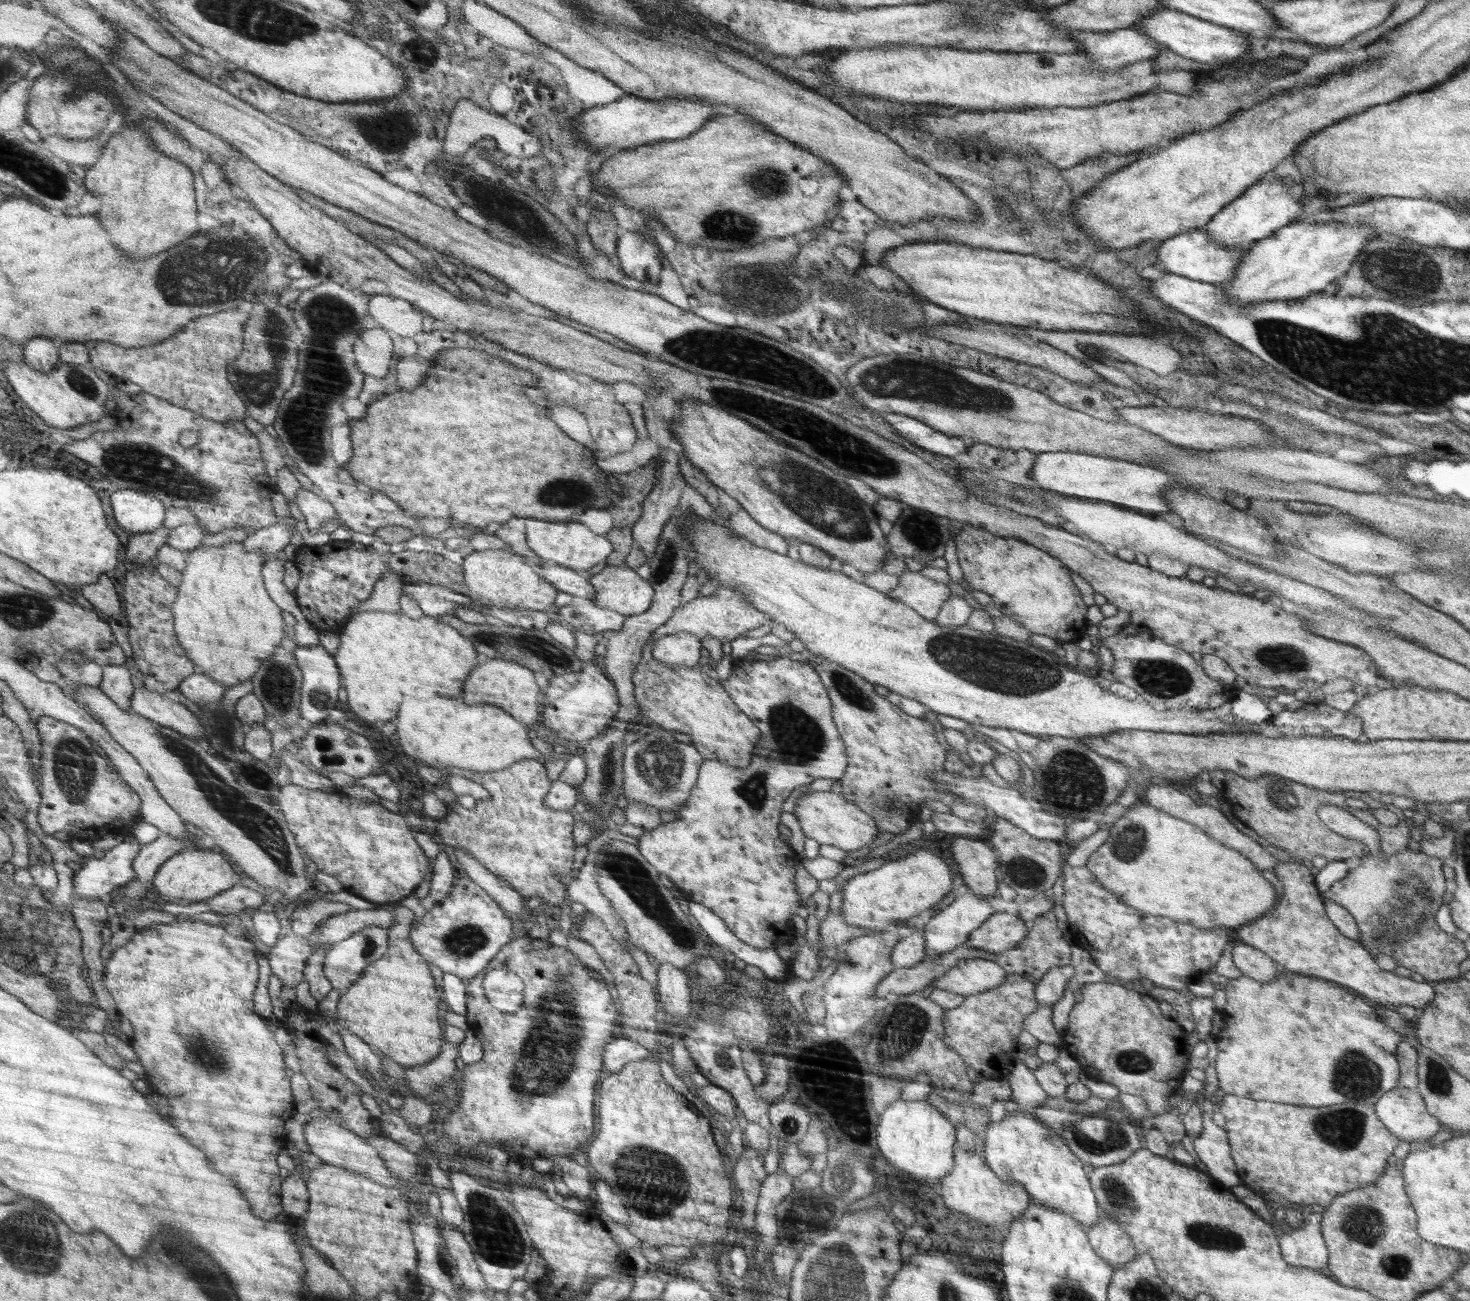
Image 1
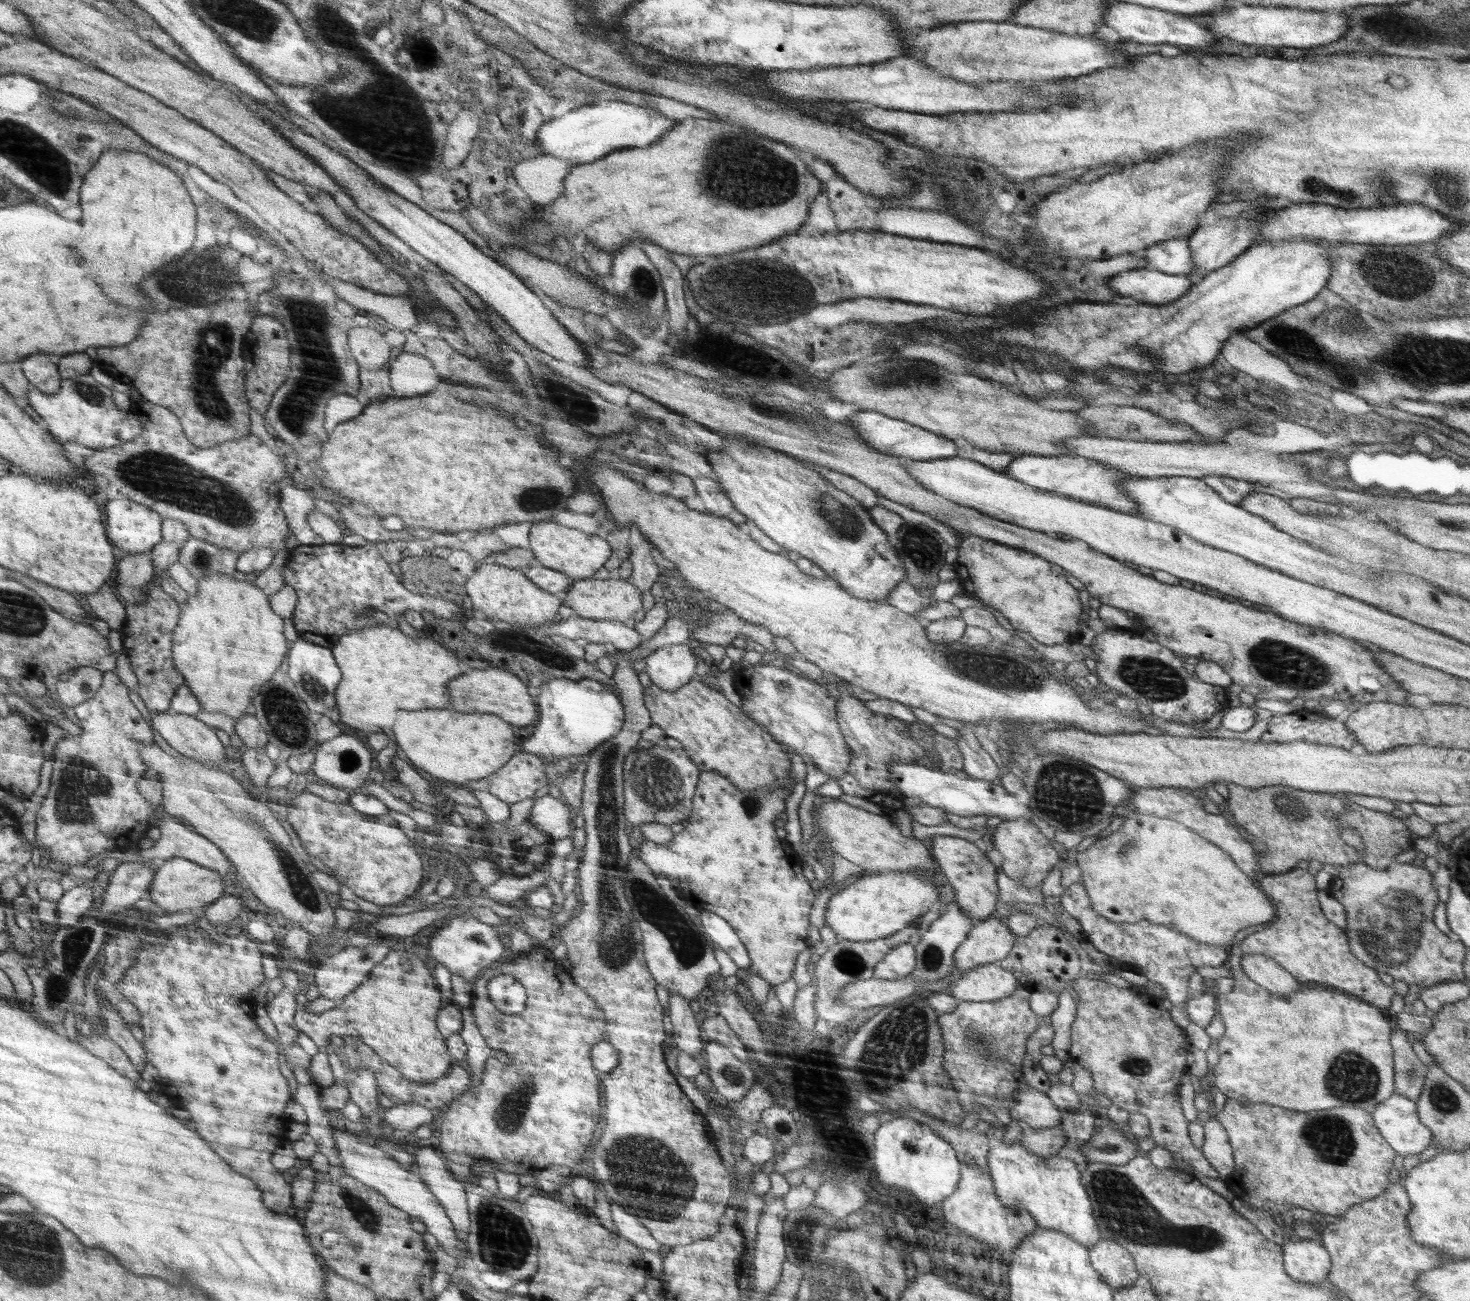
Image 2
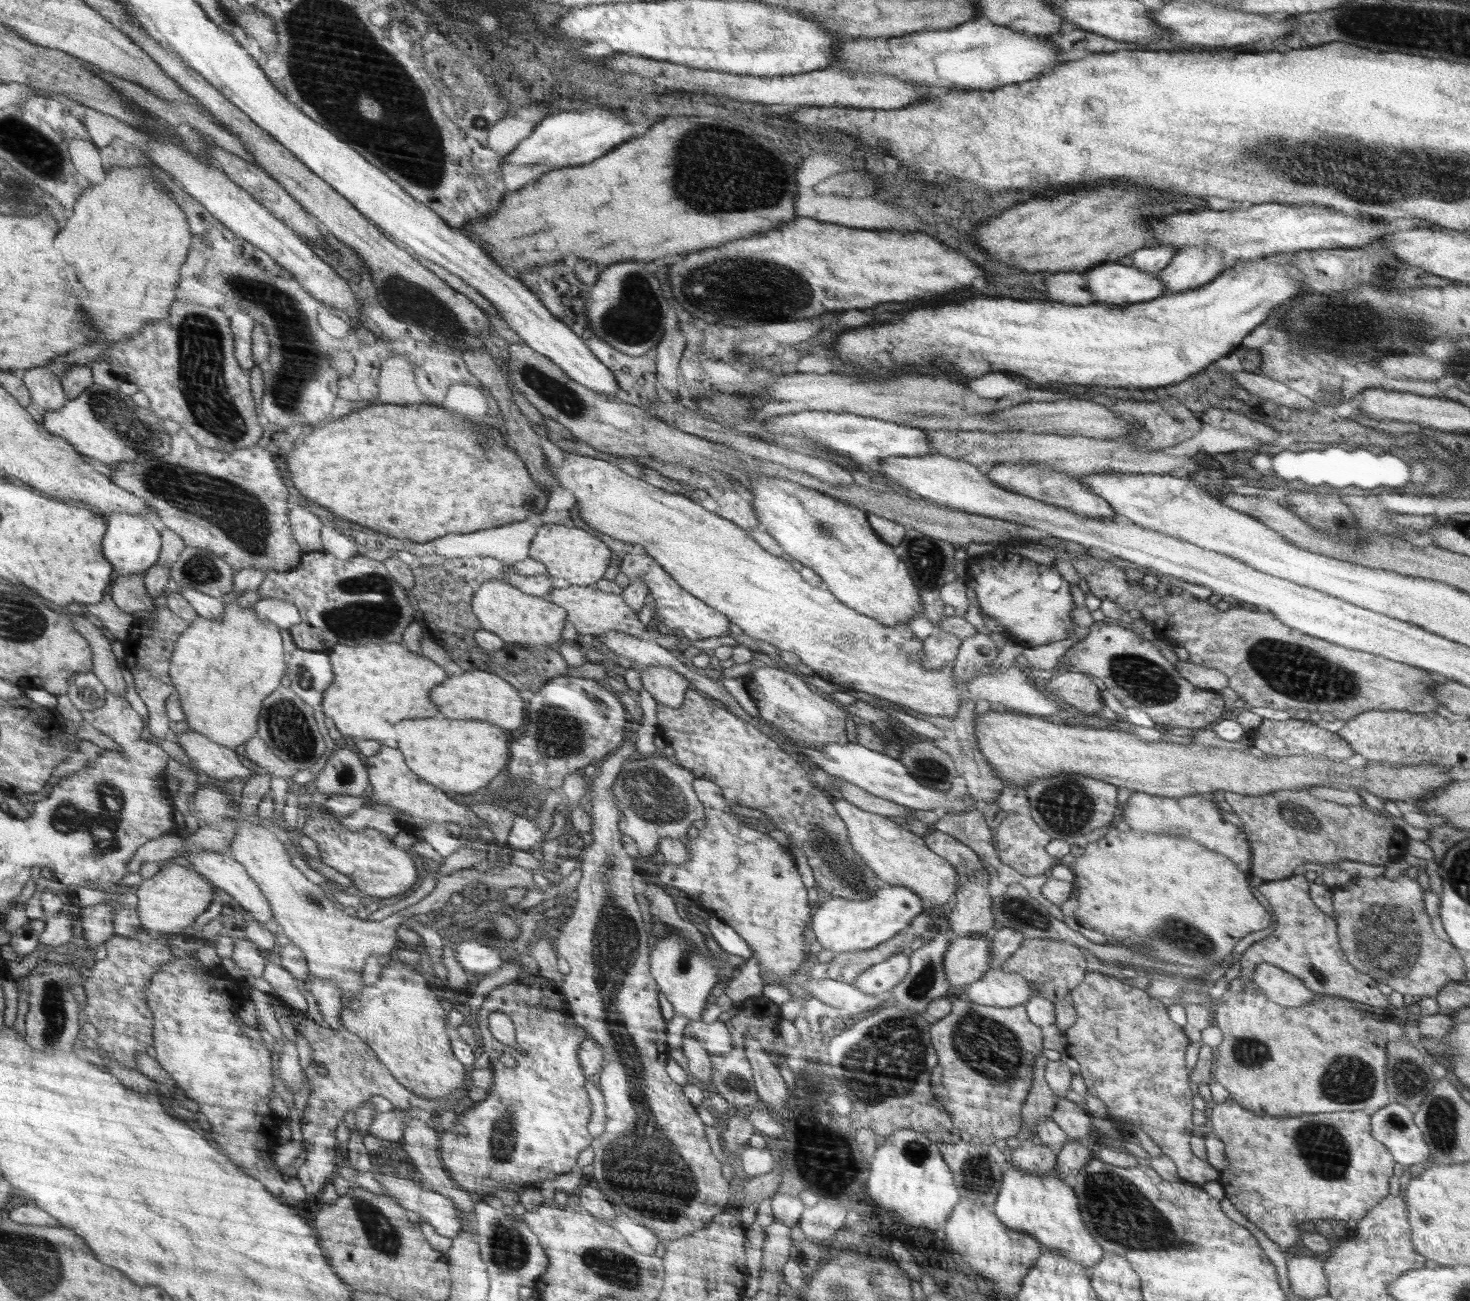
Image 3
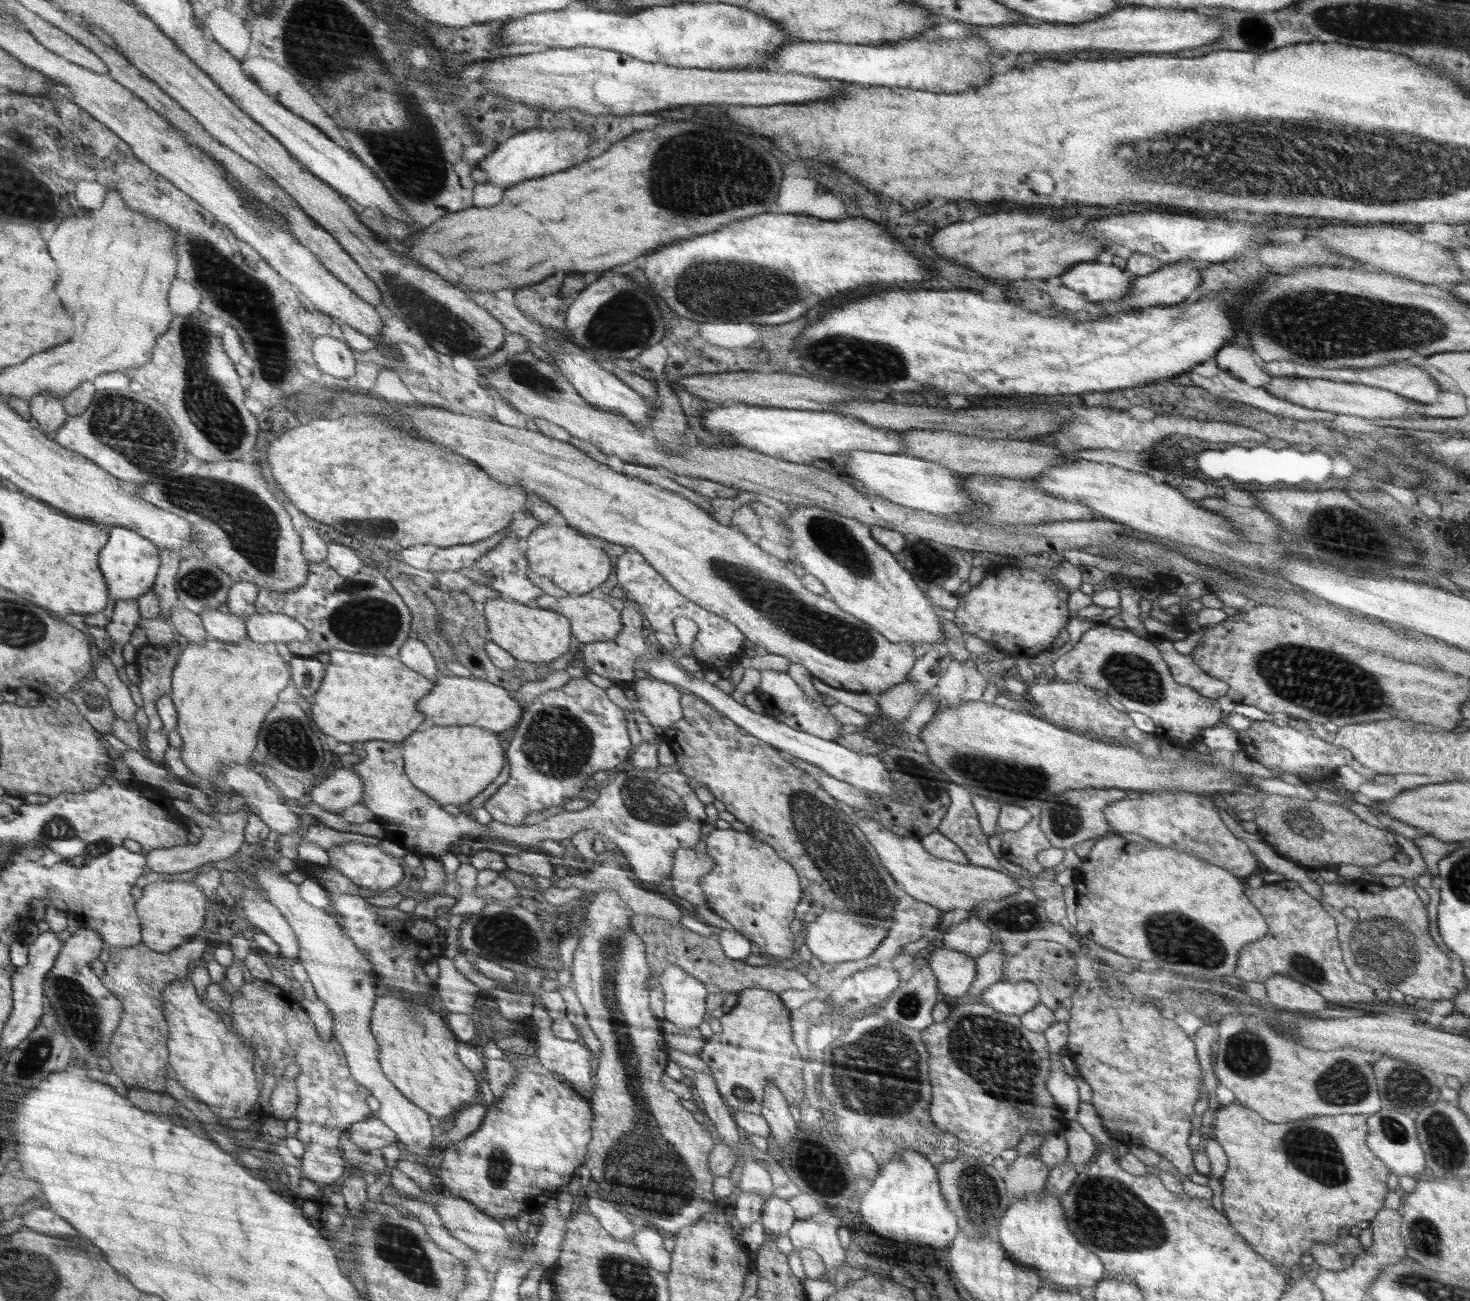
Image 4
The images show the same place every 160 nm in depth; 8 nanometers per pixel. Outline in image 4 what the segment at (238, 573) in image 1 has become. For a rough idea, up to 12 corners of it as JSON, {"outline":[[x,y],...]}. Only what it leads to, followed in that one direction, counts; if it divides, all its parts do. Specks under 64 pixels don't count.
{"outline":[[185,643],[170,697],[182,762],[253,764],[291,682],[274,643]]}

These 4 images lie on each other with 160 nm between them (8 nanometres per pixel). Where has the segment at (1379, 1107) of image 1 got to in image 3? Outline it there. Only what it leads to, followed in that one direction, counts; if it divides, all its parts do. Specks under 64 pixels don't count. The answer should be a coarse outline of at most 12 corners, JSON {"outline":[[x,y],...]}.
{"outline":[[1388,1103],[1371,1133],[1402,1166],[1430,1160],[1414,1109]]}

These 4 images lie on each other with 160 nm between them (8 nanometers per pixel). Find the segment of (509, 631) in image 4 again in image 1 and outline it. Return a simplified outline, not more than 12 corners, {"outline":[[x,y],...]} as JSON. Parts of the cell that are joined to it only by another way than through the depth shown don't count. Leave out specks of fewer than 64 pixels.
{"outline":[[512,548],[462,564],[468,597],[548,611],[556,588]]}

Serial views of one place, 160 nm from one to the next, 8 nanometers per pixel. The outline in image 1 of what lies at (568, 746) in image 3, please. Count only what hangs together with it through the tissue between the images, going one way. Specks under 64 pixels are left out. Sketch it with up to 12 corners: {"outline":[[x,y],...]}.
{"outline":[[596,659],[552,677],[542,733],[562,743],[604,733],[621,708]]}

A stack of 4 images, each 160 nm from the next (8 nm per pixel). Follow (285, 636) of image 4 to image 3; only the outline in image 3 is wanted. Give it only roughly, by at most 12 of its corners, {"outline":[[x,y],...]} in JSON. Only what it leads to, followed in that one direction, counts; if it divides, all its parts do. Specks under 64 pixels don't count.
{"outline":[[261,599],[254,606],[259,620],[278,628],[302,624],[289,601]]}

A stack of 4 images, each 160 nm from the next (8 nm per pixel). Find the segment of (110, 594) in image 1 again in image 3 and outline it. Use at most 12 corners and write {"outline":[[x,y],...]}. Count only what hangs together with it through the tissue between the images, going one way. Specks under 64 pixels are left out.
{"outline":[[107,593],[84,609],[100,619],[109,636],[127,640],[133,615]]}

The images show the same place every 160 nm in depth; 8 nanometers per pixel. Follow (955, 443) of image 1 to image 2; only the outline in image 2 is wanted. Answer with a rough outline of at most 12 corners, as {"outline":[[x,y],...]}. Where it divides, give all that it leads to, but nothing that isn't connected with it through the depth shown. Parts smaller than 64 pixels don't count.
{"outline":[[858,411],[846,423],[878,452],[904,460],[958,454],[949,437]]}

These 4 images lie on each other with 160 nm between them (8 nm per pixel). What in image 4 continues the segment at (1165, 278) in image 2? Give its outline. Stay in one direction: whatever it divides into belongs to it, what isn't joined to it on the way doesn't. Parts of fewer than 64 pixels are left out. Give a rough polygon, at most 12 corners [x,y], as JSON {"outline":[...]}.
{"outline":[[1110,261],[1082,262],[1062,284],[1090,303],[1118,300],[1136,276]]}

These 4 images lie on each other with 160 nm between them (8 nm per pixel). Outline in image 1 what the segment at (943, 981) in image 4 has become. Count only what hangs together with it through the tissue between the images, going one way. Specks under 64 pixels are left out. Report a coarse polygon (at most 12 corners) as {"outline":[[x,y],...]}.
{"outline":[[994,913],[965,943],[988,953],[1015,948],[1029,933],[1019,915]]}

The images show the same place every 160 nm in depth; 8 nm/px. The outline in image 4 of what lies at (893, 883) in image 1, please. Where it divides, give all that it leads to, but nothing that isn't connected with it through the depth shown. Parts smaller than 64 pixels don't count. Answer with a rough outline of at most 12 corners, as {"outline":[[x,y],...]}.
{"outline":[[823,912],[803,943],[836,966],[873,955],[889,918],[874,927],[846,912]]}

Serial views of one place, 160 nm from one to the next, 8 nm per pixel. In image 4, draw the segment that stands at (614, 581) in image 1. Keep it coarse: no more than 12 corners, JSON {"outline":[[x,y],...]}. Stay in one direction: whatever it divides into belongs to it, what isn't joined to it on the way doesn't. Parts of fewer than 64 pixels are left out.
{"outline":[[590,594],[532,605],[569,617],[581,645],[612,640],[624,628],[620,611]]}

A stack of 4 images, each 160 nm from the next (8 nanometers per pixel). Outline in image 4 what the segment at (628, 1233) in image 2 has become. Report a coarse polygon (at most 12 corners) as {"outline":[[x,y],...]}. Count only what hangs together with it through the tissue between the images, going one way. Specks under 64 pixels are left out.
{"outline":[[654,1227],[637,1228],[632,1241],[655,1269],[671,1271],[663,1233]]}

